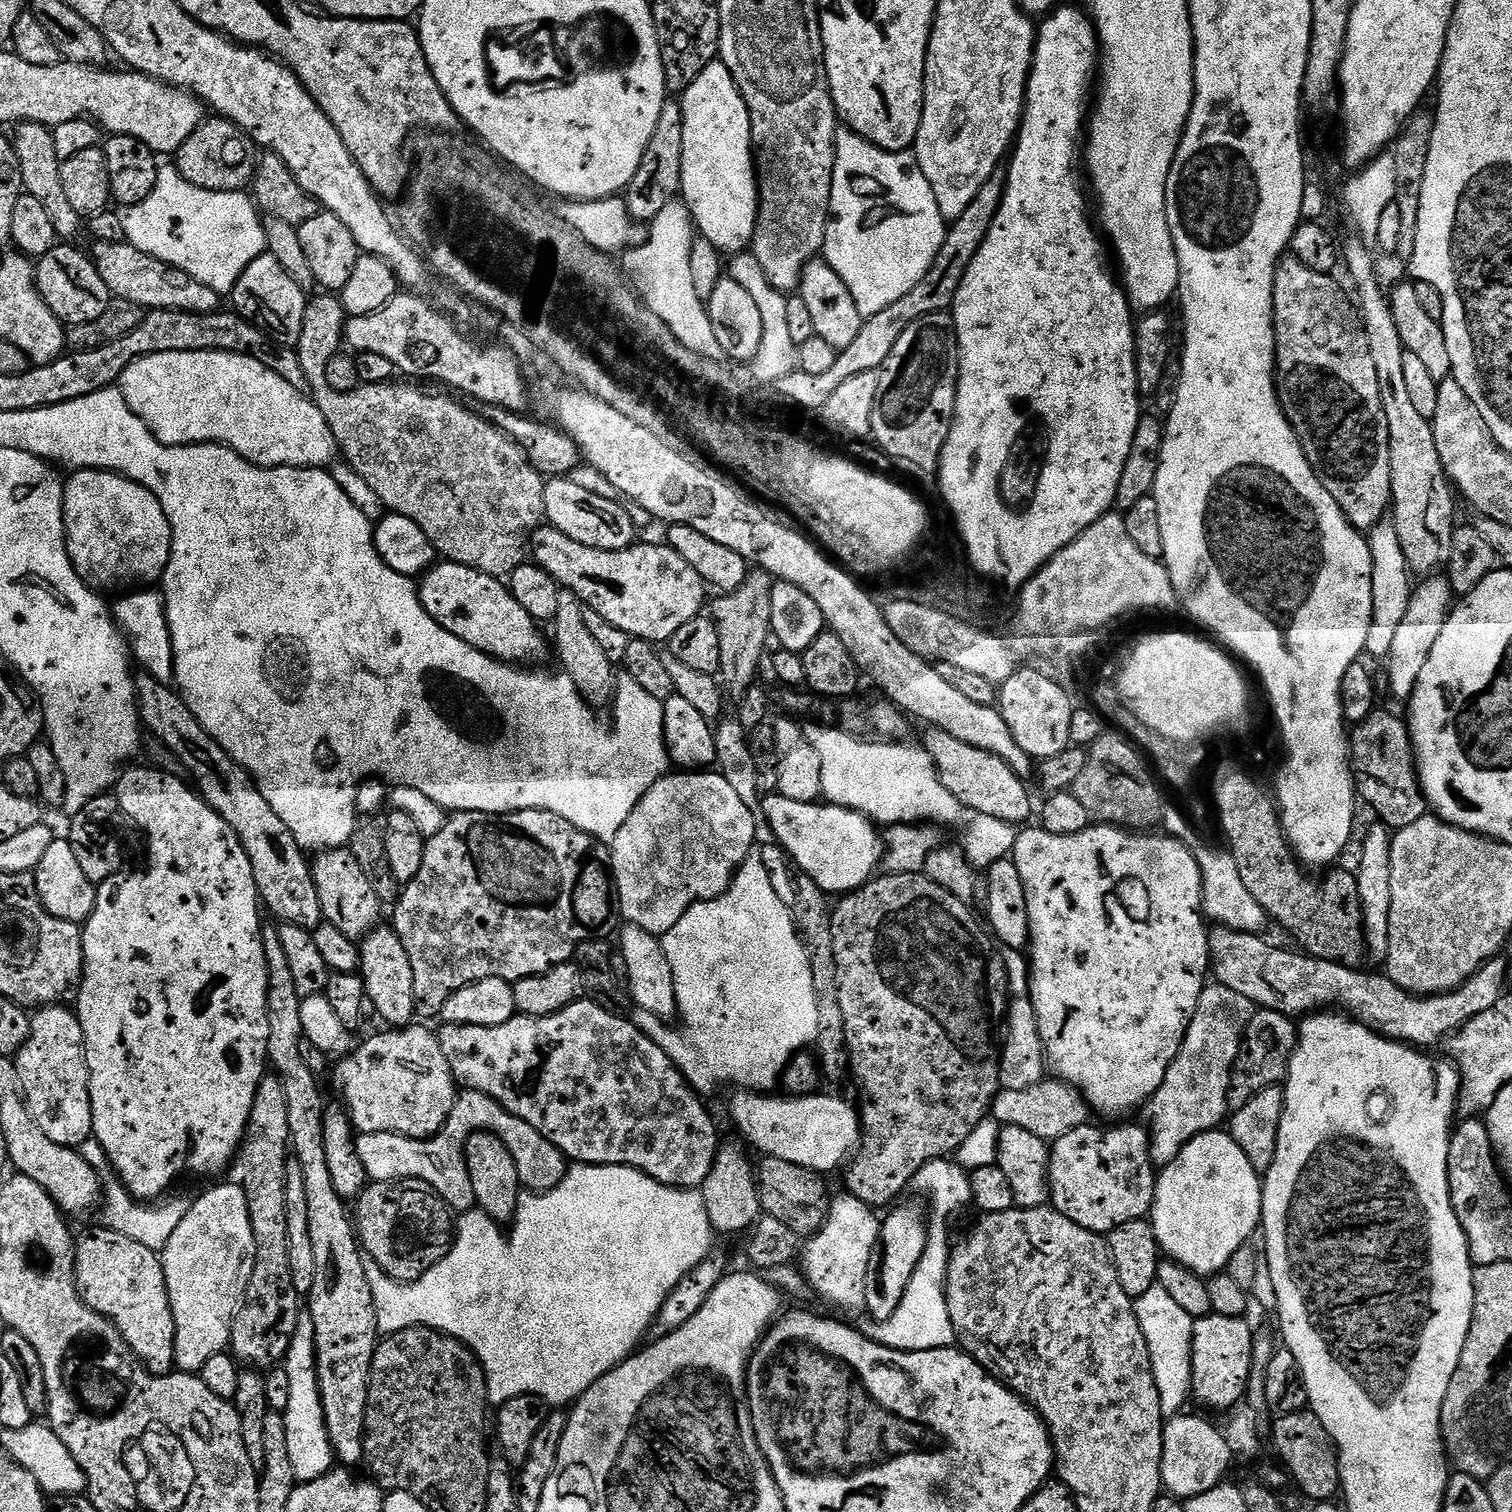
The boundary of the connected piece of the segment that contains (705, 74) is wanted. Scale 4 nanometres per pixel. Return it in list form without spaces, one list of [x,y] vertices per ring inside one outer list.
[[[718,58],[698,74],[698,78],[692,80],[692,85],[682,93],[682,107],[684,110],[684,125],[682,126],[682,182],[680,190],[683,203],[688,206],[688,215],[692,217],[695,231],[703,239],[708,240],[722,254],[735,254],[743,252],[752,243],[752,235],[756,229],[756,212],[760,209],[760,193],[756,187],[756,165],[752,155],[752,131],[750,130],[750,114],[730,70],[726,70],[724,63]]]

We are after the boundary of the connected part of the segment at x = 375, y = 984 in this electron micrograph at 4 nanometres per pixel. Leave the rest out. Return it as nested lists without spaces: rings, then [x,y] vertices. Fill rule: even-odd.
[[[378,926],[365,936],[360,944],[360,970],[364,980],[364,994],[367,1003],[385,1020],[388,1026],[408,1026],[416,1016],[414,998],[414,970],[410,970],[410,958],[398,938],[395,928]]]

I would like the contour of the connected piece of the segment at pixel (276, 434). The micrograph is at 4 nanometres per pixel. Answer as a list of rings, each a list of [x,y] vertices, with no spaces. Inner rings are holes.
[[[167,352],[130,362],[118,387],[126,406],[163,444],[222,444],[258,468],[324,468],[338,456],[336,439],[316,401],[298,394],[262,362],[242,352]]]

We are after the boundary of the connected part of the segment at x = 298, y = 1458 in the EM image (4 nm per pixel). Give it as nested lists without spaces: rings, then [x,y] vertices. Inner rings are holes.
[[[302,1314],[298,1318],[298,1326],[292,1335],[288,1355],[284,1357],[282,1367],[286,1374],[290,1374],[290,1406],[284,1412],[286,1450],[290,1450],[290,1466],[294,1466],[297,1481],[317,1480],[333,1471],[334,1457],[318,1390],[314,1322],[311,1316]]]

